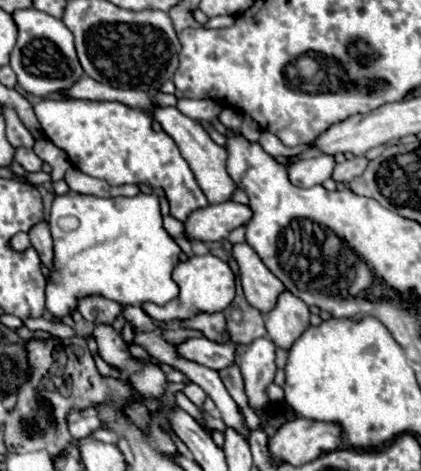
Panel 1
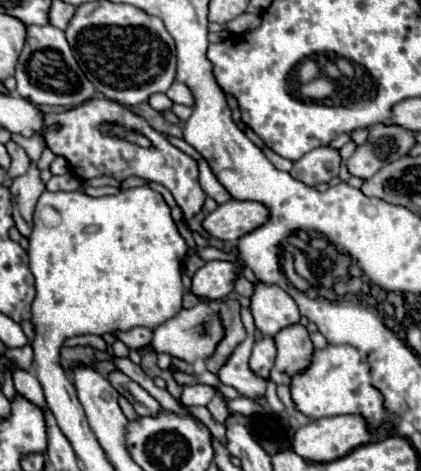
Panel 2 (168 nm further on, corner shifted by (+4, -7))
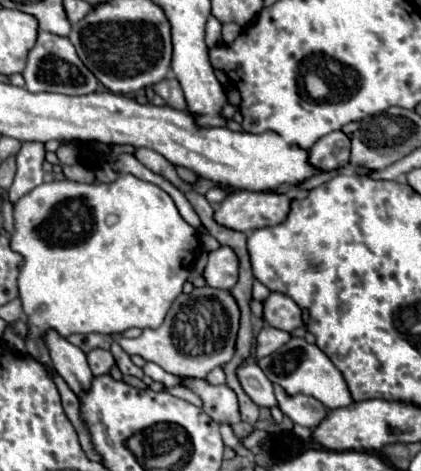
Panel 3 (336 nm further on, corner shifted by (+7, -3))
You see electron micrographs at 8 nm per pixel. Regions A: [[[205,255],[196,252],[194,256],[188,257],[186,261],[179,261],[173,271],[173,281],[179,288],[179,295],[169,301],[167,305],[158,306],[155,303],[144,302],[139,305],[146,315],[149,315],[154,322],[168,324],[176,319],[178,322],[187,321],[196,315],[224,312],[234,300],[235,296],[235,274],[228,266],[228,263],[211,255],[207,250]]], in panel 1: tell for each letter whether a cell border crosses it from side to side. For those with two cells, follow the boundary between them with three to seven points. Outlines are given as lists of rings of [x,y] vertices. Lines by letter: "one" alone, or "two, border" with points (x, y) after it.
A: one

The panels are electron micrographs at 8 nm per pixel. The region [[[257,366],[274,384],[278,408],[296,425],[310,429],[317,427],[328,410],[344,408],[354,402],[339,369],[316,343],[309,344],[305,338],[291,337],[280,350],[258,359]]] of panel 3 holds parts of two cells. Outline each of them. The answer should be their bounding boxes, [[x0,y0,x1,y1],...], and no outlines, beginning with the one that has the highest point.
[[257,337,353,410],[274,384,328,429]]

